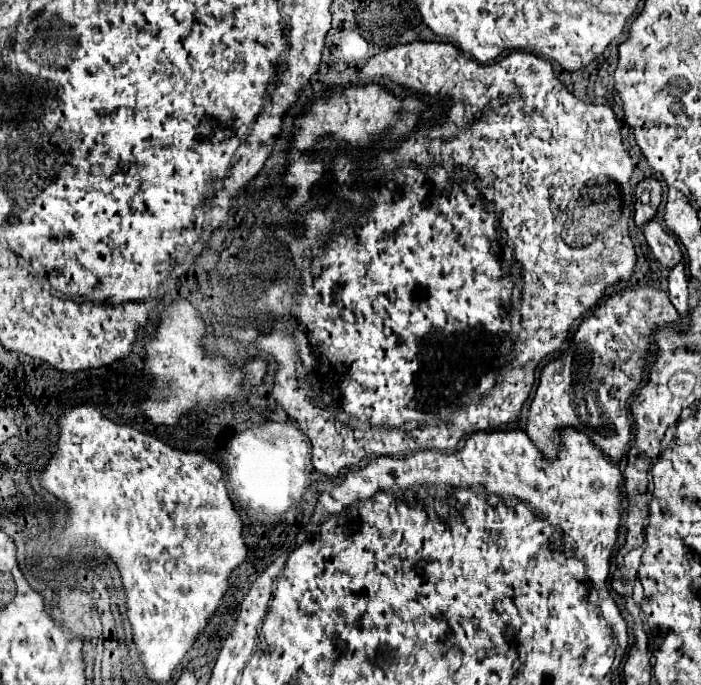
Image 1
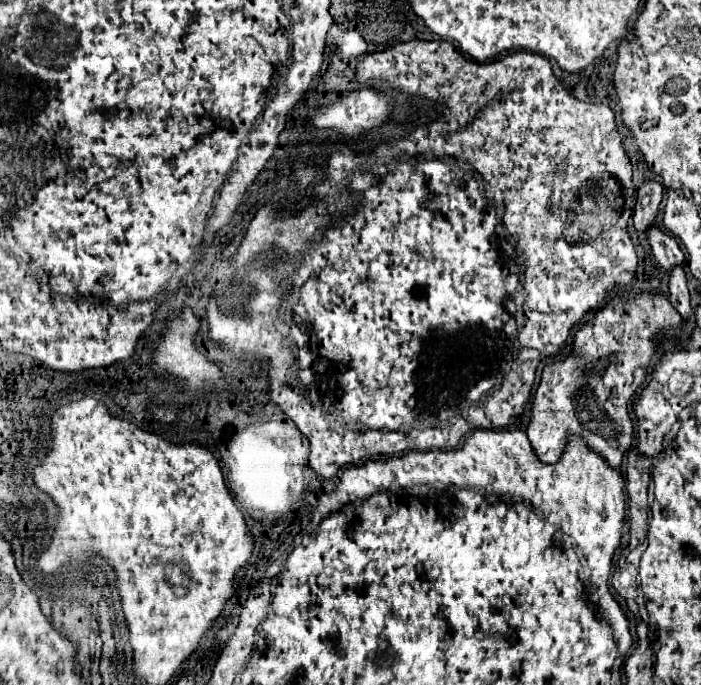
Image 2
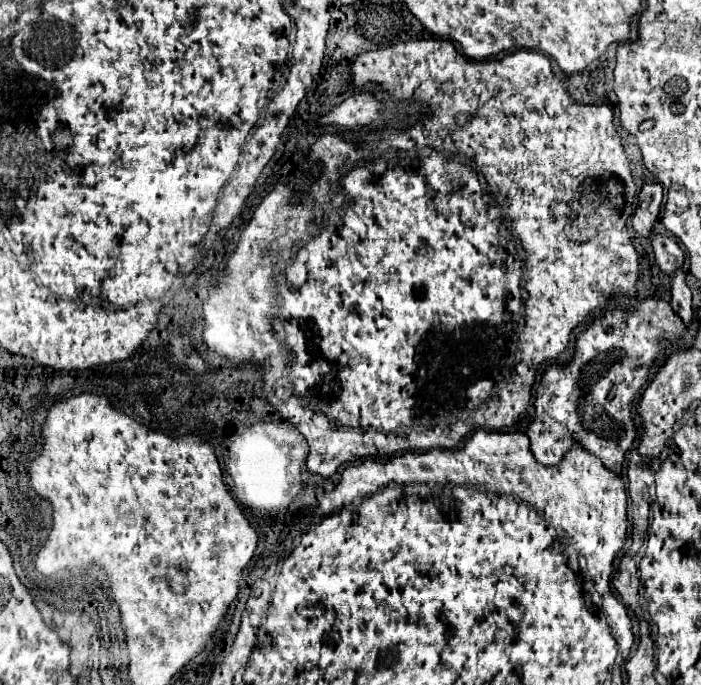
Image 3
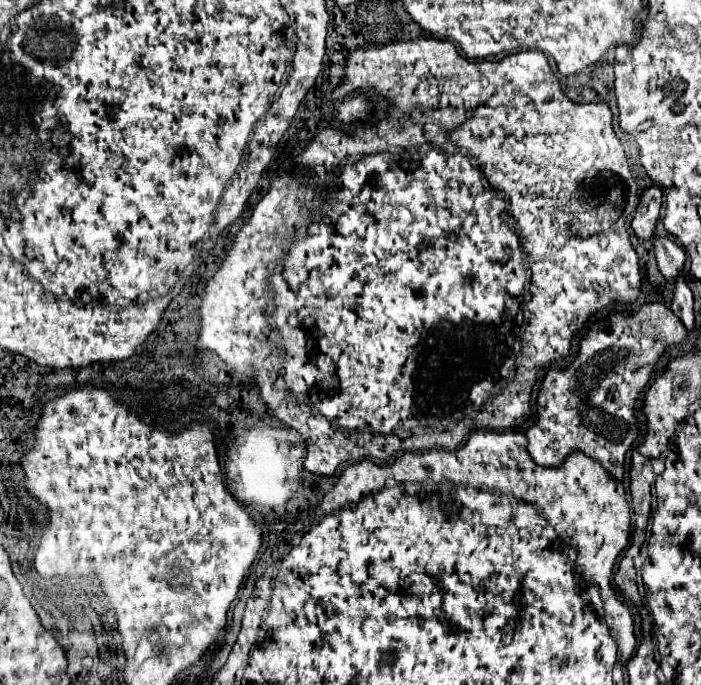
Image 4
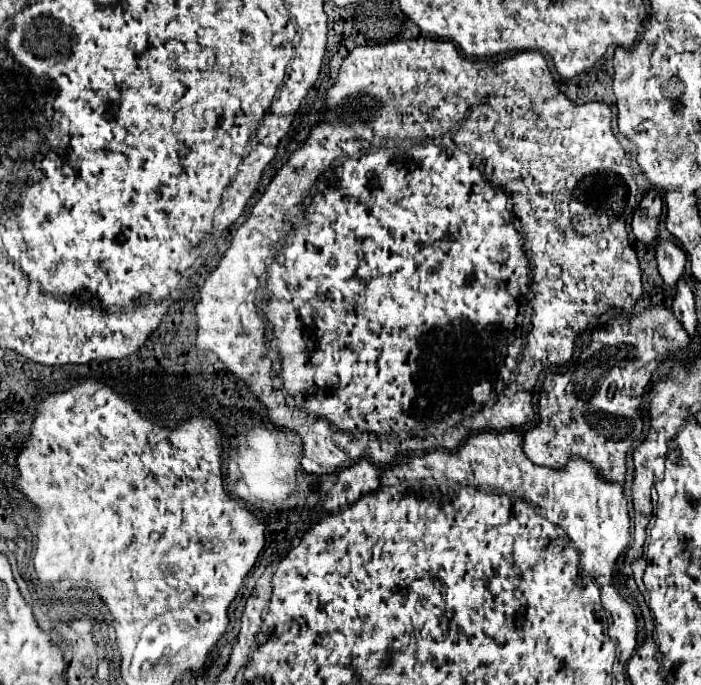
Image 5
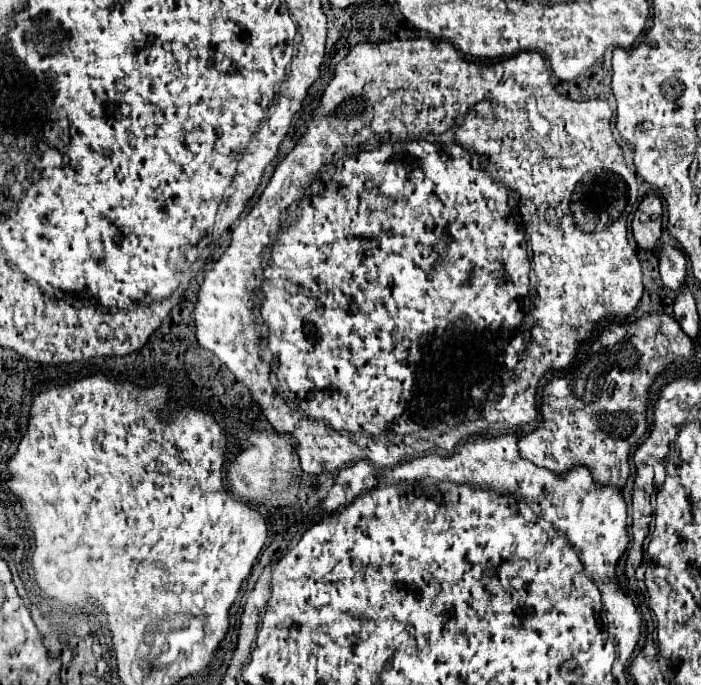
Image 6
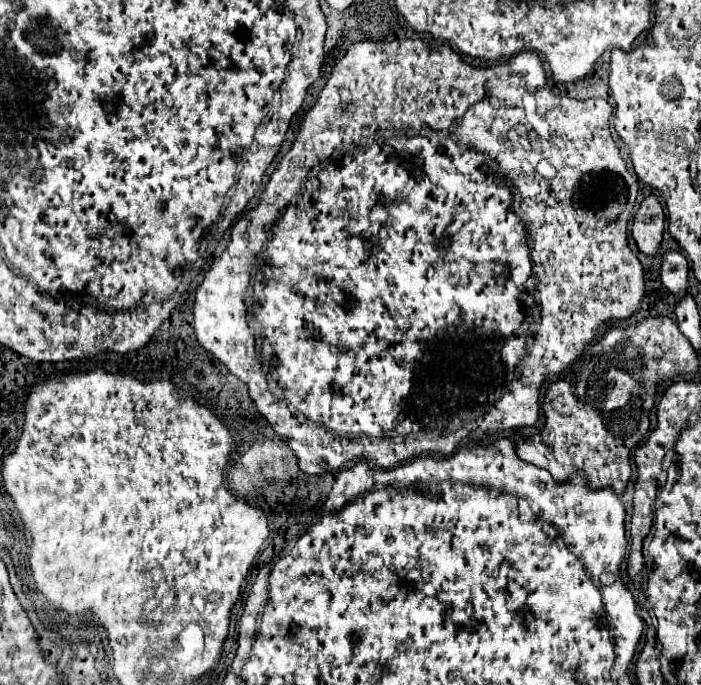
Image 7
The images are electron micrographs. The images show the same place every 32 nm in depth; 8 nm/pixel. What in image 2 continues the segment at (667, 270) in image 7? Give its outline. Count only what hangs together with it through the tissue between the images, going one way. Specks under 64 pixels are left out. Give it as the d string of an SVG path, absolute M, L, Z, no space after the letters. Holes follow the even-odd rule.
M652 224L648 230L646 230L646 236L648 236L648 242L652 246L652 252L654 252L654 258L658 260L658 264L664 268L664 270L672 270L676 266L680 266L684 262L684 252L682 248L678 246L676 238L662 232L656 224Z

